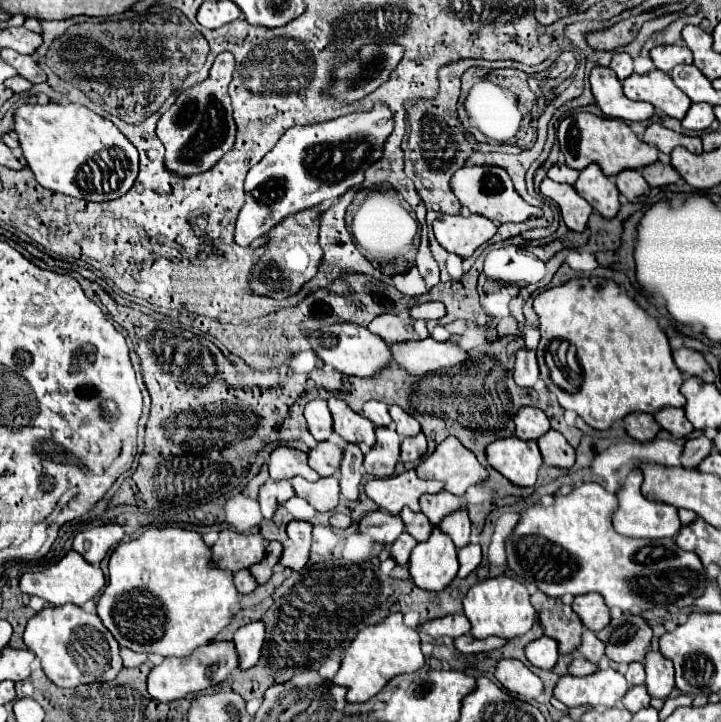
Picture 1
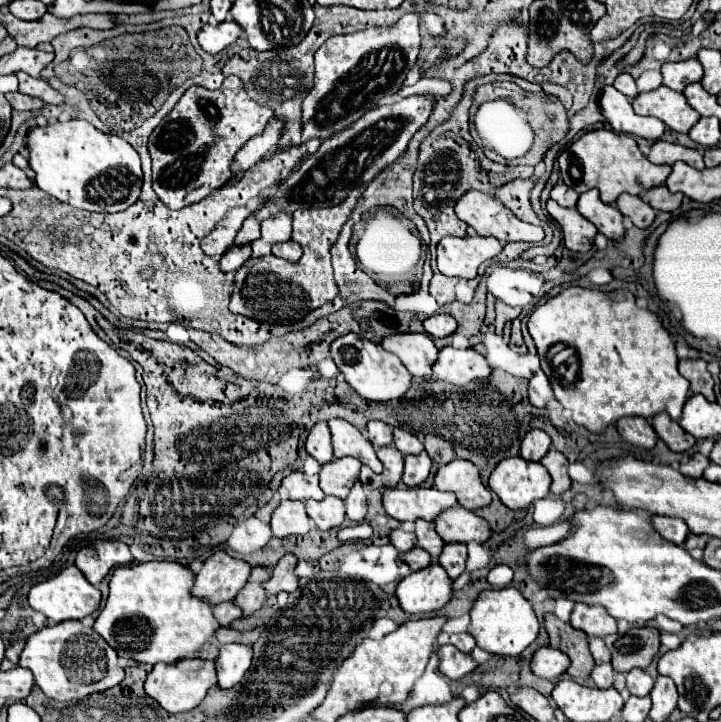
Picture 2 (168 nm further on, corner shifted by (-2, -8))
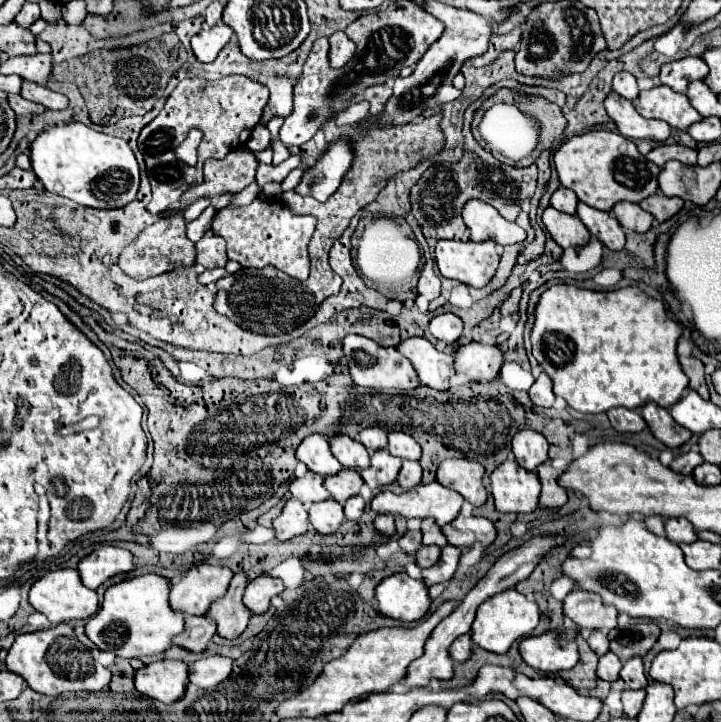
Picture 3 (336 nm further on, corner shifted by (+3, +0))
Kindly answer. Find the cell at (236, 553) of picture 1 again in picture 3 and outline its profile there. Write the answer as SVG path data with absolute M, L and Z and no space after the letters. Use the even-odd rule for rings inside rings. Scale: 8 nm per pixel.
M192 565L186 577L180 583L172 585L172 609L182 611L186 615L204 615L210 605L226 593L232 577L232 569L222 565Z

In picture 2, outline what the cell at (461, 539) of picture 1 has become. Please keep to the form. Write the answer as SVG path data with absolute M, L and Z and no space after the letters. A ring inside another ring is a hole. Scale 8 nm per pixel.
M445 545L439 555L439 565L445 569L449 579L457 579L465 571L467 561L467 545Z

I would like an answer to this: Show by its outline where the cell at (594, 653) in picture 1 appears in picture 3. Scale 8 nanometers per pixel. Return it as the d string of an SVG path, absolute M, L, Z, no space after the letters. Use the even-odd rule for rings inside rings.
M592 631L588 637L588 645L596 655L608 653L608 637L604 631Z

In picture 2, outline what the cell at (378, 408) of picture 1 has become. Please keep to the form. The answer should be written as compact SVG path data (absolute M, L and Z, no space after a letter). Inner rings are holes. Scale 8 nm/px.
M369 421L367 425L367 439L373 443L373 447L385 447L393 443L393 431L389 425L381 421Z

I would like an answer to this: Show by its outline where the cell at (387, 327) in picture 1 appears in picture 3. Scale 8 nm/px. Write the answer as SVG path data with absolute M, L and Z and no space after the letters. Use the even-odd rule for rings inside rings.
M426 337L404 339L396 345L396 351L400 351L414 365L422 385L440 391L450 387L450 377L454 375L452 357L438 351Z

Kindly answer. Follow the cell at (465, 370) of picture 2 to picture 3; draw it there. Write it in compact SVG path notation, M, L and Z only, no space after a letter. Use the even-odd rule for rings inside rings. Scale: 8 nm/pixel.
M480 343L460 345L454 351L452 359L456 373L462 373L472 381L492 381L502 367L500 349Z

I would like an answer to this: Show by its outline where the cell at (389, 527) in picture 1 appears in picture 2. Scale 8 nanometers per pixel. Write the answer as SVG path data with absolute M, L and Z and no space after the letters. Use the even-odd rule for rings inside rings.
M395 529L395 531L391 533L391 543L393 543L401 553L405 553L405 551L409 551L409 549L413 549L413 547L417 545L417 537L415 537L415 533L407 533L407 531L403 531L403 529Z

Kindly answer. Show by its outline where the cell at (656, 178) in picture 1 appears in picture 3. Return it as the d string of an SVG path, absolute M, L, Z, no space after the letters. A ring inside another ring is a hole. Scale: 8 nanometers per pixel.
M654 193L652 197L646 197L640 207L648 213L652 213L658 221L666 221L670 219L674 213L678 213L682 209L684 201L678 197L664 197L662 193Z

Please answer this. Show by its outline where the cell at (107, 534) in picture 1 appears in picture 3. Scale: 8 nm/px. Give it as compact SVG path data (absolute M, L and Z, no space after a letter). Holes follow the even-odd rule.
M102 543L90 555L80 559L78 573L86 587L96 589L108 577L132 571L134 569L132 559L134 557L128 549L122 549L122 547L110 545L110 543Z

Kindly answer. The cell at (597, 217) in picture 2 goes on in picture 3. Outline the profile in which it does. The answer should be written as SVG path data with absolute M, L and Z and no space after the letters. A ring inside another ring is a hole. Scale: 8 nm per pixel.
M580 201L576 215L590 229L590 233L596 239L600 239L608 249L620 251L624 247L624 229L616 221L616 217L612 217L608 211L598 211L598 209L586 205L584 201Z

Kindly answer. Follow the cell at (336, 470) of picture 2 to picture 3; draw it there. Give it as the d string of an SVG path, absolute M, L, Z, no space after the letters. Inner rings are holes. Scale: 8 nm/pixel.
M342 469L332 477L324 477L324 487L328 489L330 497L338 503L344 503L348 497L360 493L362 477L354 469Z

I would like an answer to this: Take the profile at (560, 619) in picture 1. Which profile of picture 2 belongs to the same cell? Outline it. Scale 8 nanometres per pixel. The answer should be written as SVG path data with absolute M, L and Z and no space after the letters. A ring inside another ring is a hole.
M545 615L545 629L549 633L551 647L569 655L571 665L567 673L571 677L589 677L595 667L593 655L589 651L589 637L573 629L569 623L563 623L555 615Z

